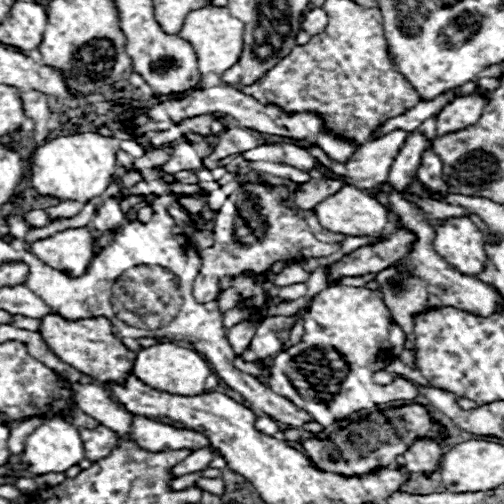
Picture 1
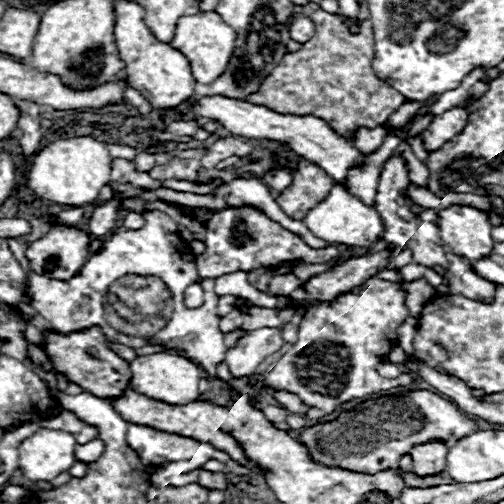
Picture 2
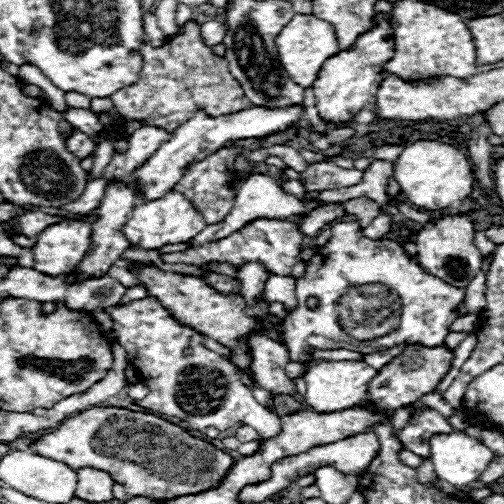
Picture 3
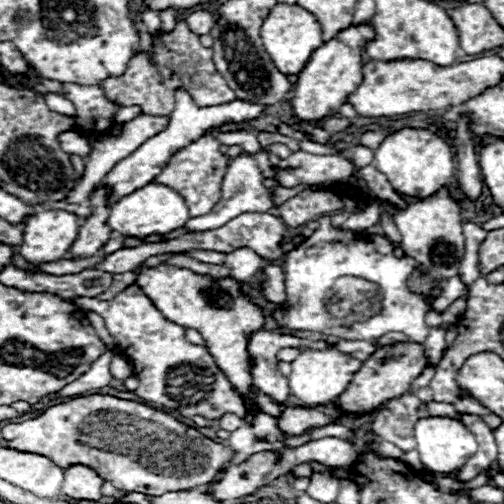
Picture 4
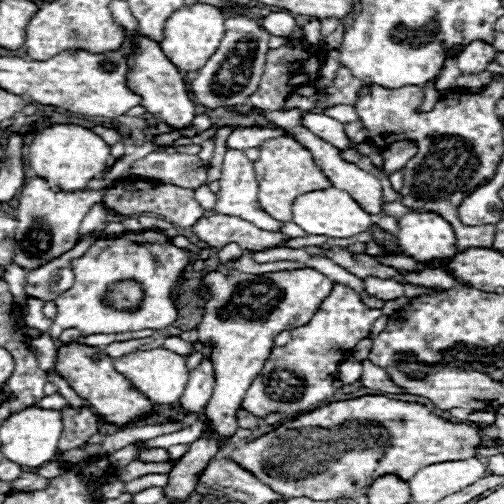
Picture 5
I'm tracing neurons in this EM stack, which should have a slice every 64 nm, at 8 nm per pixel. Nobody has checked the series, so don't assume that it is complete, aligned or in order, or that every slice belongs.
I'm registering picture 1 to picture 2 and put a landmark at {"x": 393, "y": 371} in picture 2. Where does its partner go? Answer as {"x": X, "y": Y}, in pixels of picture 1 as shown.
{"x": 385, "y": 380}

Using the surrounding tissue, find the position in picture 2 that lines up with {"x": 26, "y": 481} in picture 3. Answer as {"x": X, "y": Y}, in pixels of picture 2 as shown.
{"x": 494, "y": 461}

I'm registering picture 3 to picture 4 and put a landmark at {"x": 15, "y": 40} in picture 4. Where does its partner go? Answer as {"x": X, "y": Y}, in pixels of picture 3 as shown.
{"x": 31, "y": 47}

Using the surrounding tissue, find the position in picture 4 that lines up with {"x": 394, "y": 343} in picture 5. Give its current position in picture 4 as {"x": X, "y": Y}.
{"x": 82, "y": 338}

